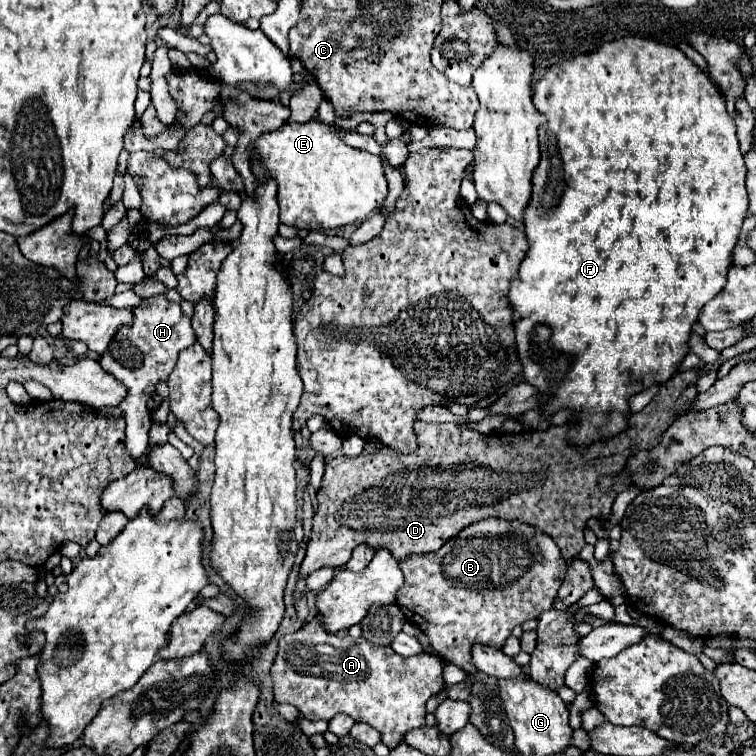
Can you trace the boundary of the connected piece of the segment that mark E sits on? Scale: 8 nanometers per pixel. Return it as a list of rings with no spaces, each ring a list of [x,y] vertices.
[[[312,119],[308,123],[284,123],[278,131],[270,131],[254,141],[256,151],[260,153],[262,167],[252,165],[256,177],[274,177],[278,181],[278,205],[280,205],[280,221],[284,225],[292,225],[298,229],[338,229],[350,225],[354,221],[364,221],[376,215],[388,195],[388,181],[384,175],[382,159],[378,155],[348,147],[336,135],[330,135],[328,125],[320,119]]]

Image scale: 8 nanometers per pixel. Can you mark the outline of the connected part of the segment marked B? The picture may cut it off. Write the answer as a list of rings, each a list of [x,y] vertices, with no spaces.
[[[488,517],[468,525],[434,553],[420,553],[402,559],[400,567],[404,573],[404,585],[398,591],[396,605],[402,609],[406,621],[416,625],[430,639],[430,647],[442,657],[442,661],[458,665],[466,675],[474,675],[478,669],[472,663],[472,645],[482,643],[502,649],[516,625],[528,619],[538,619],[542,611],[550,609],[566,575],[566,565],[568,563],[554,539],[538,527]]]

